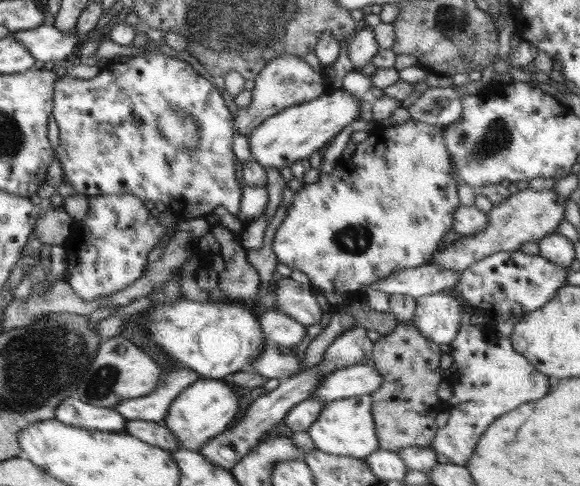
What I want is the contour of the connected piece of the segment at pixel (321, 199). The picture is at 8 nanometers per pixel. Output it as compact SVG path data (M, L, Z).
M408 120L403 125L390 126L385 124L382 134L372 134L369 140L356 144L356 149L349 159L341 159L337 163L337 172L320 172L319 181L311 185L303 185L294 197L292 204L287 208L287 216L277 229L271 247L278 263L285 263L293 270L305 273L310 284L321 291L331 305L342 305L346 295L352 291L361 291L363 287L374 284L377 280L390 276L402 269L414 268L423 264L432 263L432 257L441 250L439 243L454 224L454 211L461 205L458 198L457 182L451 173L450 157L446 150L442 127L429 125L416 120Z

